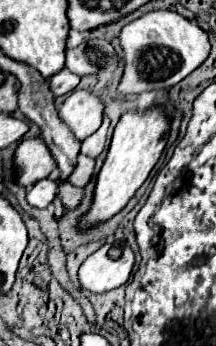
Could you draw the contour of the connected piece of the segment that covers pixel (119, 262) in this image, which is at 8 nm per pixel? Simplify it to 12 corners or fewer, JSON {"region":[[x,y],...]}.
{"region":[[107,242],[81,264],[83,290],[103,294],[129,280],[127,244],[111,258]]}

